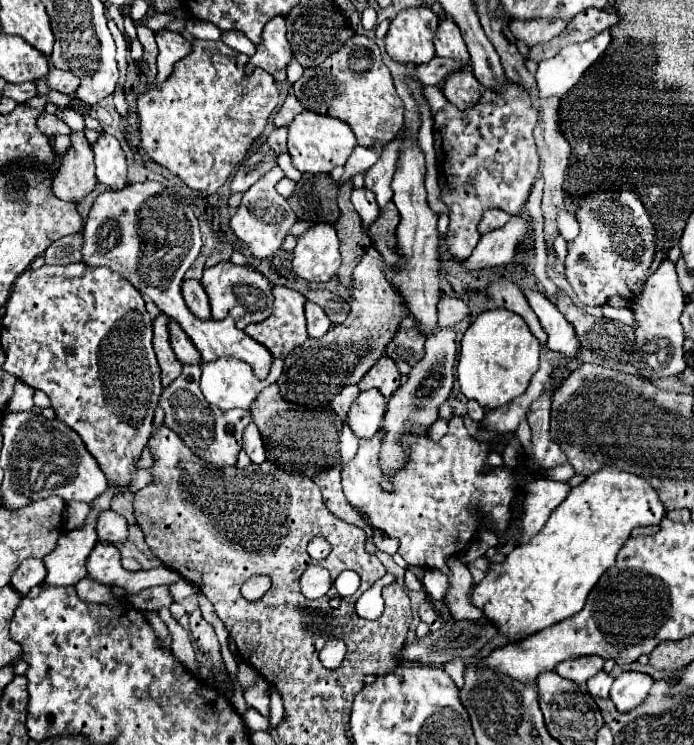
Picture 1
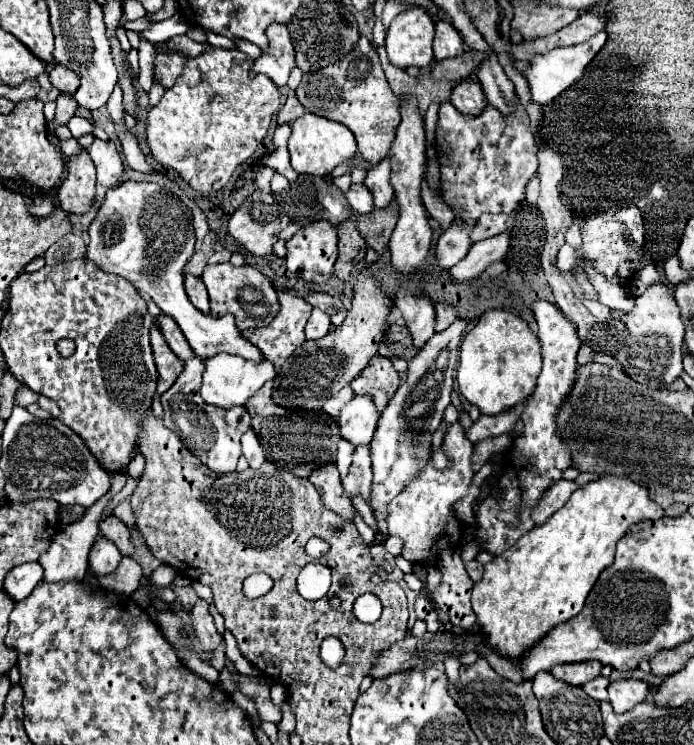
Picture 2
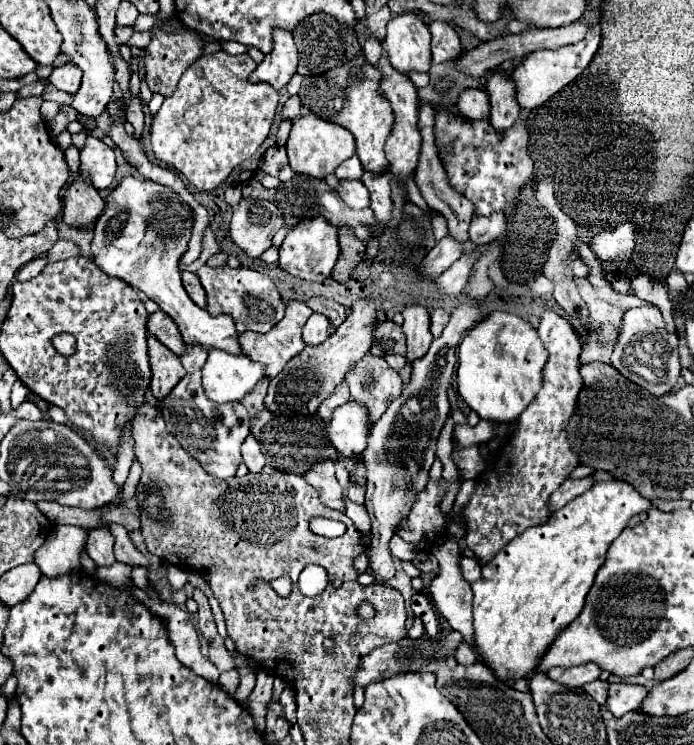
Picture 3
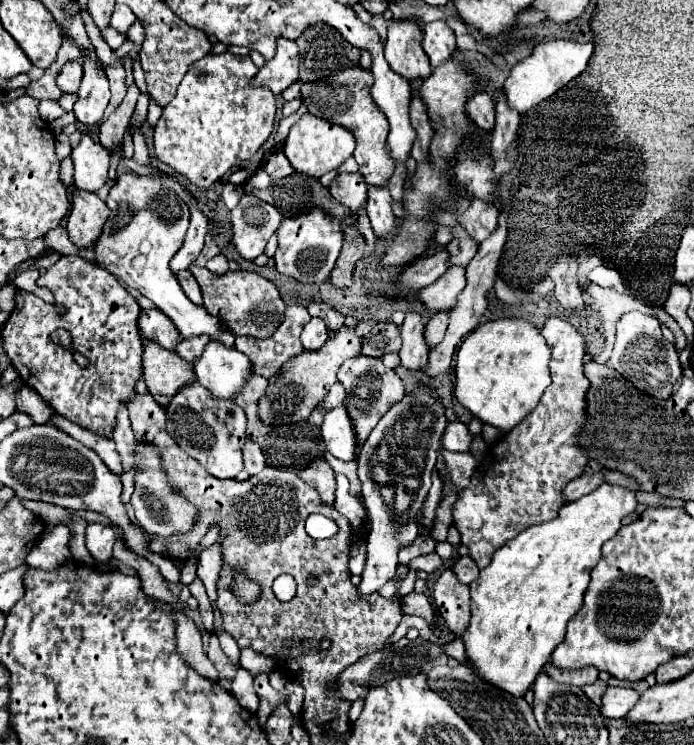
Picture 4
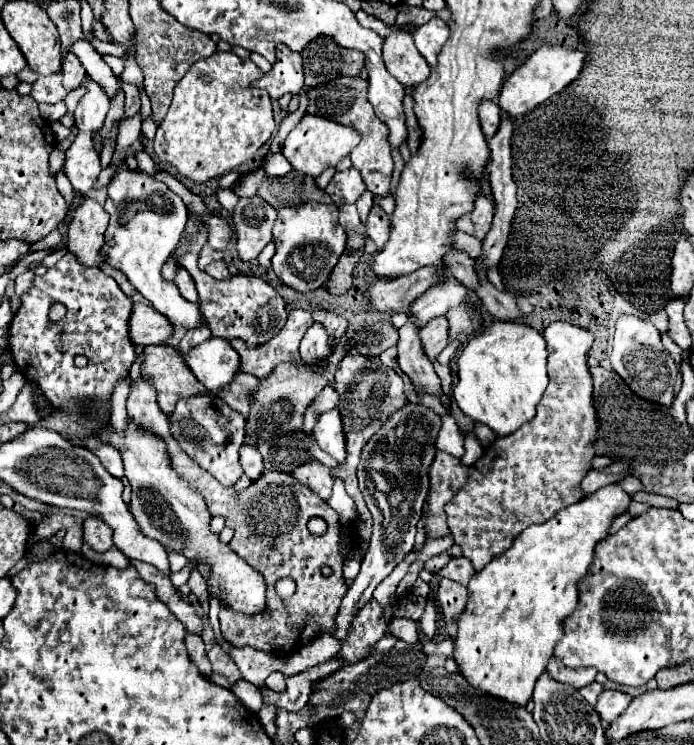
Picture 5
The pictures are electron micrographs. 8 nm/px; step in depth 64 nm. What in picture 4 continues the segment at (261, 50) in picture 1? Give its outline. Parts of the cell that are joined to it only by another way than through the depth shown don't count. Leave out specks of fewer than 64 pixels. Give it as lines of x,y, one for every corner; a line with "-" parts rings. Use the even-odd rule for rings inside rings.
278,40
276,56
266,62
264,68
250,80
252,86
264,86
272,90
276,96
282,94
286,88
290,88
294,82
298,82
298,46
292,44
290,40

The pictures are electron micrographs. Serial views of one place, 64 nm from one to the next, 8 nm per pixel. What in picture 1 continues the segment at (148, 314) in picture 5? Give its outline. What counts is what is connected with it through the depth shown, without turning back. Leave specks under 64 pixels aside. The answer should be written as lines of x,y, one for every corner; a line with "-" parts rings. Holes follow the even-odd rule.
170,320
168,322
168,334
170,334
170,346
172,346
172,350
180,362
184,362
184,364
200,362
200,354
196,352
196,348
192,348
192,340
188,340
184,336
184,330
180,328
180,324

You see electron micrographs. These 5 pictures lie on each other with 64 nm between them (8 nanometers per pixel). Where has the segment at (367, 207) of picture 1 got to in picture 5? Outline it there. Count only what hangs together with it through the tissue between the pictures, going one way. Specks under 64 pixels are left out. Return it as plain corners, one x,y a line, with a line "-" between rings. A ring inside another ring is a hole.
356,168
336,172
334,178
330,180
330,184
326,186
326,192
336,206
354,204
364,190
366,190
366,186
362,182
360,172
356,172

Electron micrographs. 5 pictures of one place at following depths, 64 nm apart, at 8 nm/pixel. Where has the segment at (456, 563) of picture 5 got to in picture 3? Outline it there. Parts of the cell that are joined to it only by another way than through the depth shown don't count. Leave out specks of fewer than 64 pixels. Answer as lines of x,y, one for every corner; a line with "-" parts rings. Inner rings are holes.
460,558
460,570
462,570
462,576
472,584
476,580
480,580
480,564
472,558

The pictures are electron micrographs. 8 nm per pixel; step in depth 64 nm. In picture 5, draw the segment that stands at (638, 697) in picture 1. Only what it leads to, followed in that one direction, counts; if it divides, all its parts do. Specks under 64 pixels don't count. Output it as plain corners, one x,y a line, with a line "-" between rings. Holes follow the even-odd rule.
604,690
598,698
598,704
594,706
594,710
598,712
602,722
612,722
616,720
616,716
620,716
624,712
624,708
632,702
632,696
622,694
622,692
612,692
612,690

